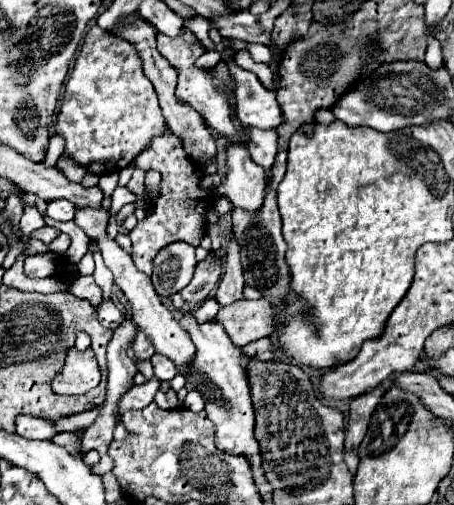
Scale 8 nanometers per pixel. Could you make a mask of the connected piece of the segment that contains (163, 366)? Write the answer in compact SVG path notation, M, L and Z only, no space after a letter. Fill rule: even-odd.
M154 355L152 365L154 365L154 377L160 379L160 381L172 381L178 375L176 365L162 355Z

